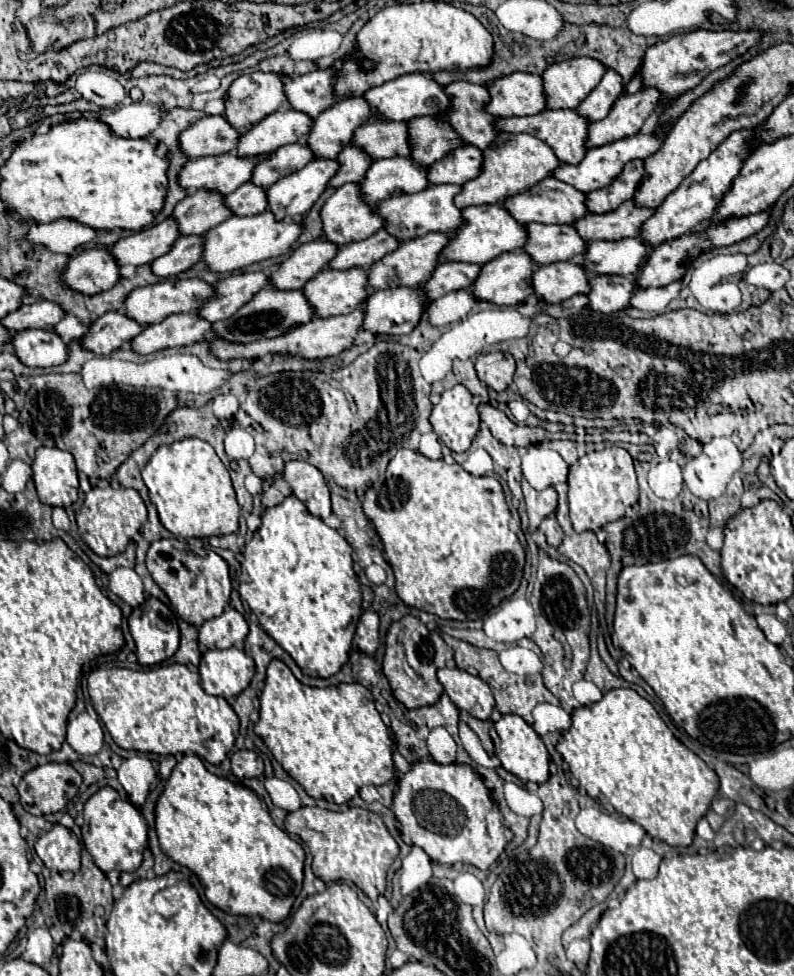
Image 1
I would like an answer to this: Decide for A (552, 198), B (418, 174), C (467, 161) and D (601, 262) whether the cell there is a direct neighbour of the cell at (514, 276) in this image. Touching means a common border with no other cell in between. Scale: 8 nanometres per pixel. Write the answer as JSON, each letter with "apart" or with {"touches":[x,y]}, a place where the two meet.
{"A":"apart","B":"apart","C":"apart","D":"apart"}

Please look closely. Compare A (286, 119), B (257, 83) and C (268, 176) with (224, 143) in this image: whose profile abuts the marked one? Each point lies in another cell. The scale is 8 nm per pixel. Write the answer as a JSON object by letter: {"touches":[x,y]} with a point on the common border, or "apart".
{"A":{"touches":[238,141]},"B":{"touches":[231,123]},"C":"apart"}

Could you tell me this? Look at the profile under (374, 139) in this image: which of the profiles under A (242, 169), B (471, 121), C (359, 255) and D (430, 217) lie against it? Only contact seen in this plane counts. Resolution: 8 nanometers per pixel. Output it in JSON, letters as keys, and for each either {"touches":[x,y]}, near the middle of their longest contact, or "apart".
{"A":"apart","B":"apart","C":"apart","D":"apart"}

